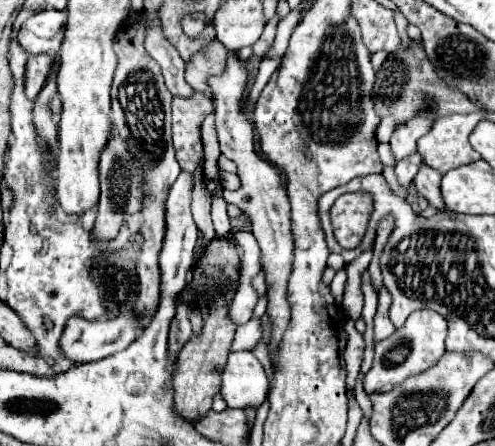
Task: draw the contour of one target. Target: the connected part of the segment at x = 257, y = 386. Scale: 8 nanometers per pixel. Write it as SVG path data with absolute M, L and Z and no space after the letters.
M249 351L229 353L225 367L219 369L219 375L219 393L229 407L259 407L265 401L269 381L261 363Z

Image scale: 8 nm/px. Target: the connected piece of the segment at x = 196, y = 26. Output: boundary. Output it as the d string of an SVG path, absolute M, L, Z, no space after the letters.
M195 13L181 17L181 29L183 29L183 33L185 33L189 39L201 35L201 33L203 33L203 27L205 27L205 21L199 19Z

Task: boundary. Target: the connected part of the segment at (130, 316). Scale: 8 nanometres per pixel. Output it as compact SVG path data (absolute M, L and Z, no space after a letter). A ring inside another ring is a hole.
M133 311L119 313L119 317L115 317L115 319L105 319L105 321L95 321L95 323L81 321L79 317L71 317L59 339L59 353L73 363L99 361L117 351L123 351L129 343L133 343L139 327L141 327L141 321L139 321L139 317L135 317Z

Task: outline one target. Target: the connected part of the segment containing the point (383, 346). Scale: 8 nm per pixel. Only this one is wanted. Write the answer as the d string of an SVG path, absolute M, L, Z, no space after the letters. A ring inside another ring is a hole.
M419 309L411 313L401 329L397 329L389 339L381 341L375 345L375 359L373 367L365 375L365 393L375 395L375 393L387 393L395 385L403 383L407 377L415 377L423 371L427 371L439 357L445 353L445 335L447 335L447 321L435 311Z

